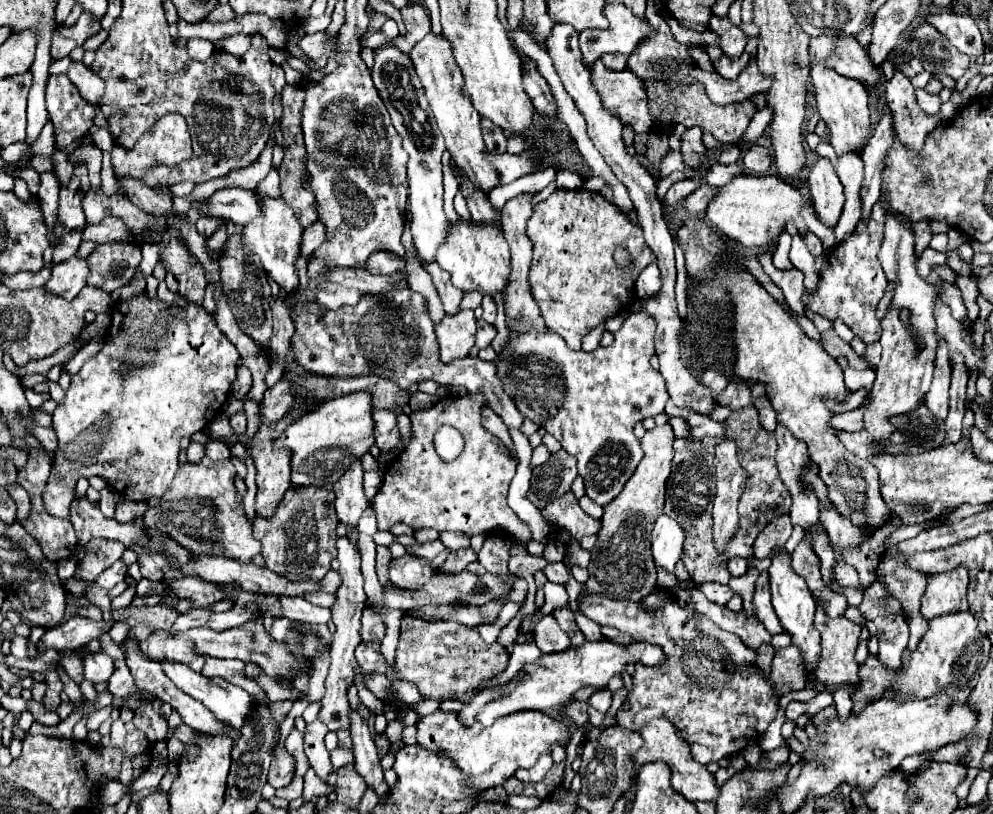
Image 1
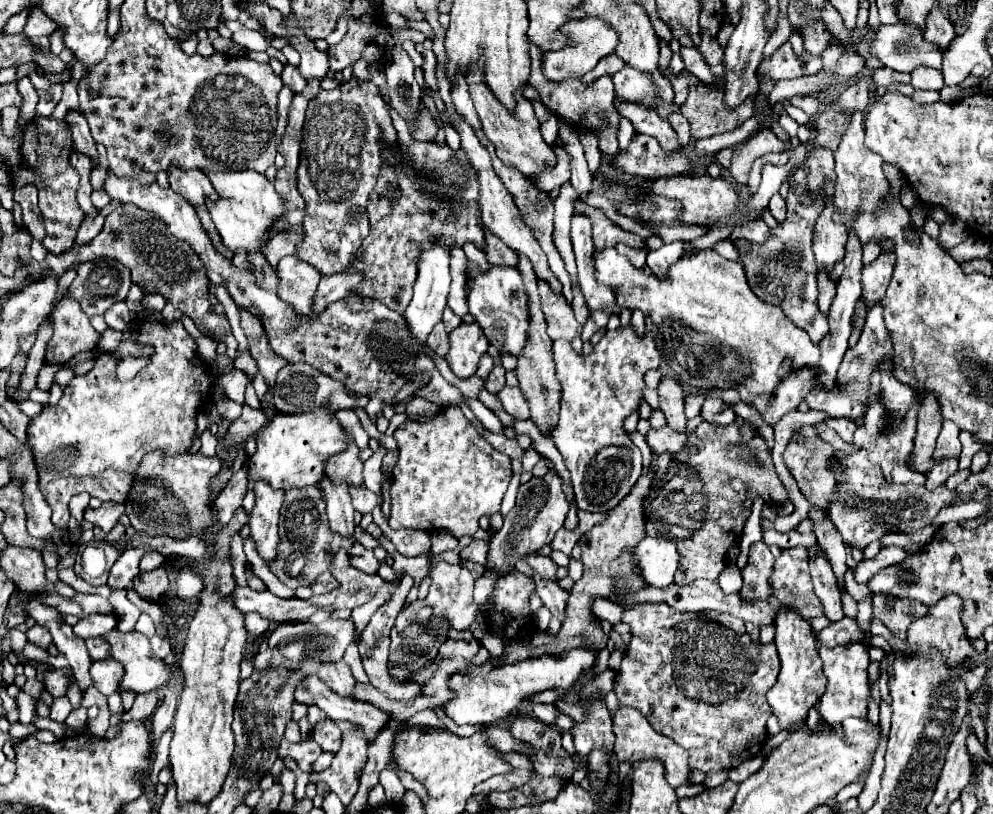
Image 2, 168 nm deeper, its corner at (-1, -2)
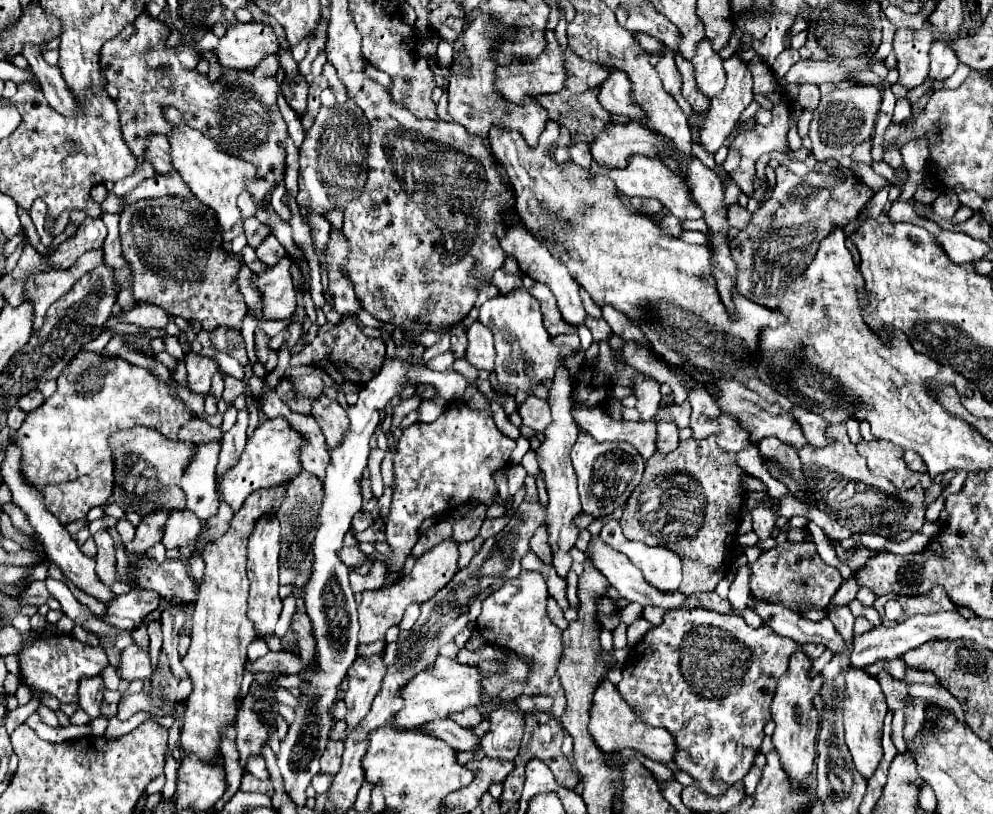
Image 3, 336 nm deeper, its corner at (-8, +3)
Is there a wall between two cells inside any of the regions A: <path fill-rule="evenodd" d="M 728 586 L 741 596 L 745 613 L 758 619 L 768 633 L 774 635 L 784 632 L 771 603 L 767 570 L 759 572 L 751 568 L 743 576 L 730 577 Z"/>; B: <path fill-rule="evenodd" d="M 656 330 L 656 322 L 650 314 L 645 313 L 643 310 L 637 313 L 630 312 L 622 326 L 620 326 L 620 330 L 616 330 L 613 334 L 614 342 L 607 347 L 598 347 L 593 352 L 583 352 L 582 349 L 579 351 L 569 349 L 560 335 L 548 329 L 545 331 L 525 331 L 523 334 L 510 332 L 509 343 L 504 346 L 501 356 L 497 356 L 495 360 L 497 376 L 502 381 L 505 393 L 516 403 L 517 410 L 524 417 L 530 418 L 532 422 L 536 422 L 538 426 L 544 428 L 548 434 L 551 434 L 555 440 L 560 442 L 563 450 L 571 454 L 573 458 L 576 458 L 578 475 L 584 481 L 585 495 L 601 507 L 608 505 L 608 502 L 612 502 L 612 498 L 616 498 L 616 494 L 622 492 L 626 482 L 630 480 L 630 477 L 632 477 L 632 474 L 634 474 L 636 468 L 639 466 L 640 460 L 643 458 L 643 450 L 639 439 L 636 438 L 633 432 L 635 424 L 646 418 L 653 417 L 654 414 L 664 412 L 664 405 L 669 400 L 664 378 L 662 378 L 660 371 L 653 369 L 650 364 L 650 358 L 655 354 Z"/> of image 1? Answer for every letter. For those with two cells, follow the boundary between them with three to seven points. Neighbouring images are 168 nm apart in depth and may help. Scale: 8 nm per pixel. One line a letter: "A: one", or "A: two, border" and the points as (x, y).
A: two, border (759, 572), (751, 596), (754, 615)
B: one

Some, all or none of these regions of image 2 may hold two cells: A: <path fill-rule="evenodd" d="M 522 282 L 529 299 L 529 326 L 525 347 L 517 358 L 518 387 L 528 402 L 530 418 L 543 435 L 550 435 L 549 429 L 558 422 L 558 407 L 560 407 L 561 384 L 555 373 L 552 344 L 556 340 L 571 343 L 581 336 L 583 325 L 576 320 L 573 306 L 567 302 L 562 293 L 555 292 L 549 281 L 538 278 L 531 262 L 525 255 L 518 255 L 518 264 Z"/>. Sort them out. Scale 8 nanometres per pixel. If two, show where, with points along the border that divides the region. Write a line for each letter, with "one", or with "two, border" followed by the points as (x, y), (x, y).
A: two, border (538, 278), (535, 282), (539, 305), (544, 316), (546, 333), (553, 341)

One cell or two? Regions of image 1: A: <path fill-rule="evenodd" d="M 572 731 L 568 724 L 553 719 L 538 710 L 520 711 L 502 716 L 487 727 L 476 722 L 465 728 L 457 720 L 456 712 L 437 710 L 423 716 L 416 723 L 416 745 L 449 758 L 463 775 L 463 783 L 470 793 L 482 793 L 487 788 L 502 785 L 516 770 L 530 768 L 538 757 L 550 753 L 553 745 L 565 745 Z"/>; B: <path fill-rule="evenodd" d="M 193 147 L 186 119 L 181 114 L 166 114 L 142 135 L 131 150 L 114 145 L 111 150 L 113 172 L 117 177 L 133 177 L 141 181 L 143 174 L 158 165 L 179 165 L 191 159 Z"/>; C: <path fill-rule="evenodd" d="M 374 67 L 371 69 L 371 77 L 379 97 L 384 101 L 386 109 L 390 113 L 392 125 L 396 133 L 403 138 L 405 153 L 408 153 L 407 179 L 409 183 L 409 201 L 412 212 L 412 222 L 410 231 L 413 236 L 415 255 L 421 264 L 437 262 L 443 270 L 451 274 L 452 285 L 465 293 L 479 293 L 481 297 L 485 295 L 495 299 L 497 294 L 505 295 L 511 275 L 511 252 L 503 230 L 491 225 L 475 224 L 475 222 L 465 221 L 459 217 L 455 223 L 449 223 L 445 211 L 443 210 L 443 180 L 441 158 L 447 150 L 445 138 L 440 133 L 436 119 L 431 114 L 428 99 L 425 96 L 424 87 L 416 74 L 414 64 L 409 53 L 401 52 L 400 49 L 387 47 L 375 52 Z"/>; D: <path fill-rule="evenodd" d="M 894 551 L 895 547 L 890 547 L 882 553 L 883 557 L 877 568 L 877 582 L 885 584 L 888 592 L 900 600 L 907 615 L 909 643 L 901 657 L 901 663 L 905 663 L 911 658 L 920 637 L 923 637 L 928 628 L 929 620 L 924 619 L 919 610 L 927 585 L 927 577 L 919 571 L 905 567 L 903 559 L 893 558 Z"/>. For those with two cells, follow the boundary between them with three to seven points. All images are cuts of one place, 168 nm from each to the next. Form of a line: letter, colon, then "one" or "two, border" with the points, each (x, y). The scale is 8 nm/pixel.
A: one
B: one
C: two, border (448, 222), (444, 240), (435, 252), (435, 259), (437, 261)
D: one

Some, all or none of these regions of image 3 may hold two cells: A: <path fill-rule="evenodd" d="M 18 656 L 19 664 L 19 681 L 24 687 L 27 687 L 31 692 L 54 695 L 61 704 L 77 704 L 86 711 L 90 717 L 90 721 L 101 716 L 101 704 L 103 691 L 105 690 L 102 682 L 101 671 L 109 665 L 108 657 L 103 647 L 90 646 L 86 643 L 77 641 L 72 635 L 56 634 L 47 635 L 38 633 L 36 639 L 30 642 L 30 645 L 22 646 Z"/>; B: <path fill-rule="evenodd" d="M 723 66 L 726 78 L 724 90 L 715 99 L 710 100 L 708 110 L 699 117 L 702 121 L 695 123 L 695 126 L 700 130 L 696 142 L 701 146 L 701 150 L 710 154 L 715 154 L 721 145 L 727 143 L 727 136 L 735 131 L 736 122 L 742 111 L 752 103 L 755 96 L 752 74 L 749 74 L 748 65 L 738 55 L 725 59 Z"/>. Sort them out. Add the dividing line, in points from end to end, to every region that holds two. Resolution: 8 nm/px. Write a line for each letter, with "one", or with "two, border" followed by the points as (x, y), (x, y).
A: two, border (100, 674), (85, 677), (78, 684), (77, 704)
B: one

